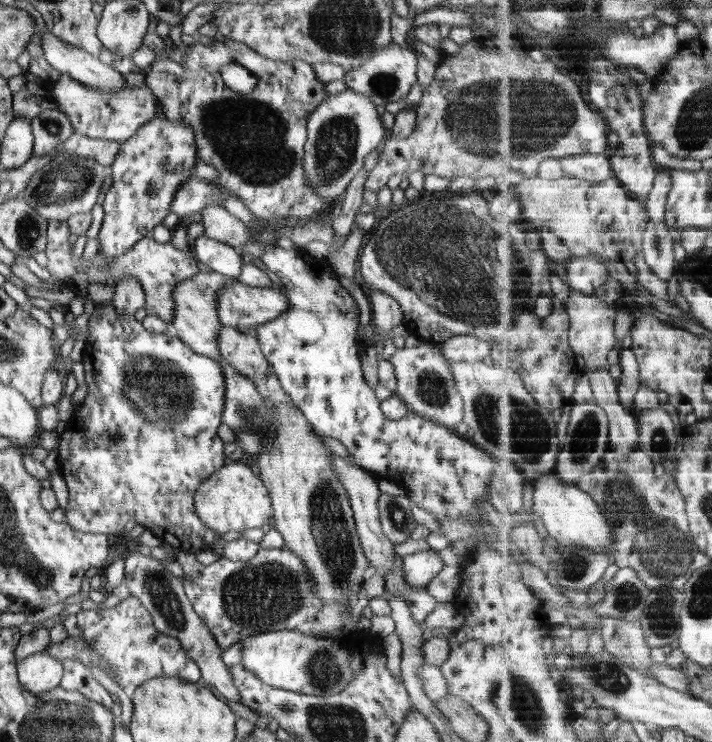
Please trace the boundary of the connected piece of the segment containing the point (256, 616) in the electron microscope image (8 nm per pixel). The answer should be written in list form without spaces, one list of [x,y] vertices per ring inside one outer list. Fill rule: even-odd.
[[[285,546],[281,549],[258,548],[256,554],[246,562],[220,556],[206,566],[196,559],[196,554],[182,551],[179,551],[177,561],[183,566],[182,579],[186,596],[223,651],[247,636],[277,630],[295,630],[306,636],[325,638],[328,632],[344,628],[350,622],[351,613],[347,610],[347,604],[339,600],[332,604],[323,602],[313,590],[311,576],[302,561]]]

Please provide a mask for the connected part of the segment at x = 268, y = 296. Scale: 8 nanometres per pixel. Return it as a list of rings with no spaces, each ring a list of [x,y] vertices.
[[[236,280],[219,292],[218,316],[224,325],[249,329],[271,322],[289,309],[289,298],[272,287],[248,286]]]

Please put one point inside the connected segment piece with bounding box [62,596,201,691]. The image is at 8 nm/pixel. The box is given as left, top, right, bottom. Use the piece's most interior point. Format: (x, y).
(124, 636)

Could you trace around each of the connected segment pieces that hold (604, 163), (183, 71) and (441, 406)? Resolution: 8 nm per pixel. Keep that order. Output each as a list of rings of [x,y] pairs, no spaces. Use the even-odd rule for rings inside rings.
[[[578,154],[570,158],[562,158],[564,168],[569,176],[590,181],[610,181],[617,176],[612,160],[608,154]]]
[[[201,39],[185,48],[183,53],[183,59],[178,61],[163,58],[154,62],[151,70],[144,73],[145,82],[157,96],[166,119],[174,122],[181,120],[191,126],[197,156],[218,171],[218,182],[255,216],[271,224],[296,223],[326,212],[328,207],[310,188],[303,167],[308,117],[328,96],[325,83],[316,76],[313,66],[302,60],[268,60],[250,50],[250,46],[230,40],[222,44]],[[228,64],[238,64],[254,73],[257,83],[249,95],[234,92],[226,86],[221,70]]]
[[[424,342],[418,346],[397,348],[389,361],[394,365],[397,380],[394,394],[408,406],[409,412],[428,418],[440,426],[462,430],[462,398],[456,390],[451,366],[441,351],[436,351],[433,344]]]

